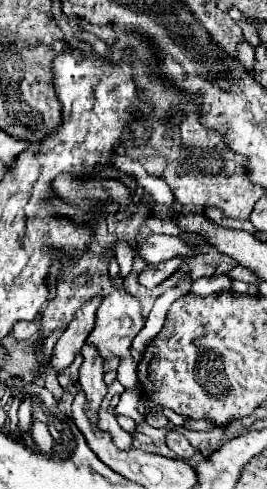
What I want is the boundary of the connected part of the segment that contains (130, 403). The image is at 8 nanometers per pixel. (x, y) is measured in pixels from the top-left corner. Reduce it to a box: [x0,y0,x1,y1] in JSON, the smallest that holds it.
[115,389,146,423]

